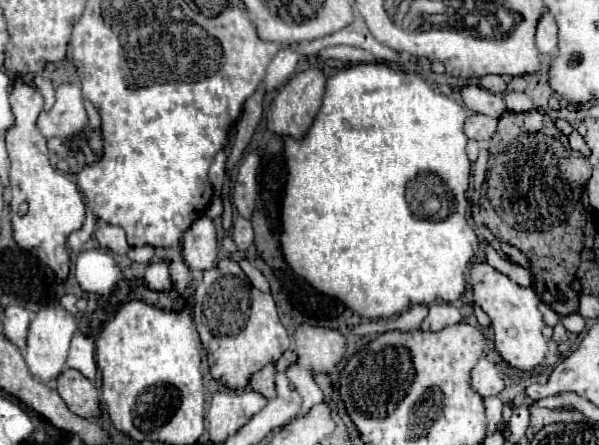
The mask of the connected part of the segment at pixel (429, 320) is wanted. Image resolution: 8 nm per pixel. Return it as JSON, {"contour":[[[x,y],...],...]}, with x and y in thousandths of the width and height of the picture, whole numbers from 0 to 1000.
{"contour":[[[721,683],[715,710],[705,719],[701,742],[738,742],[771,719],[771,701],[761,683]]]}

